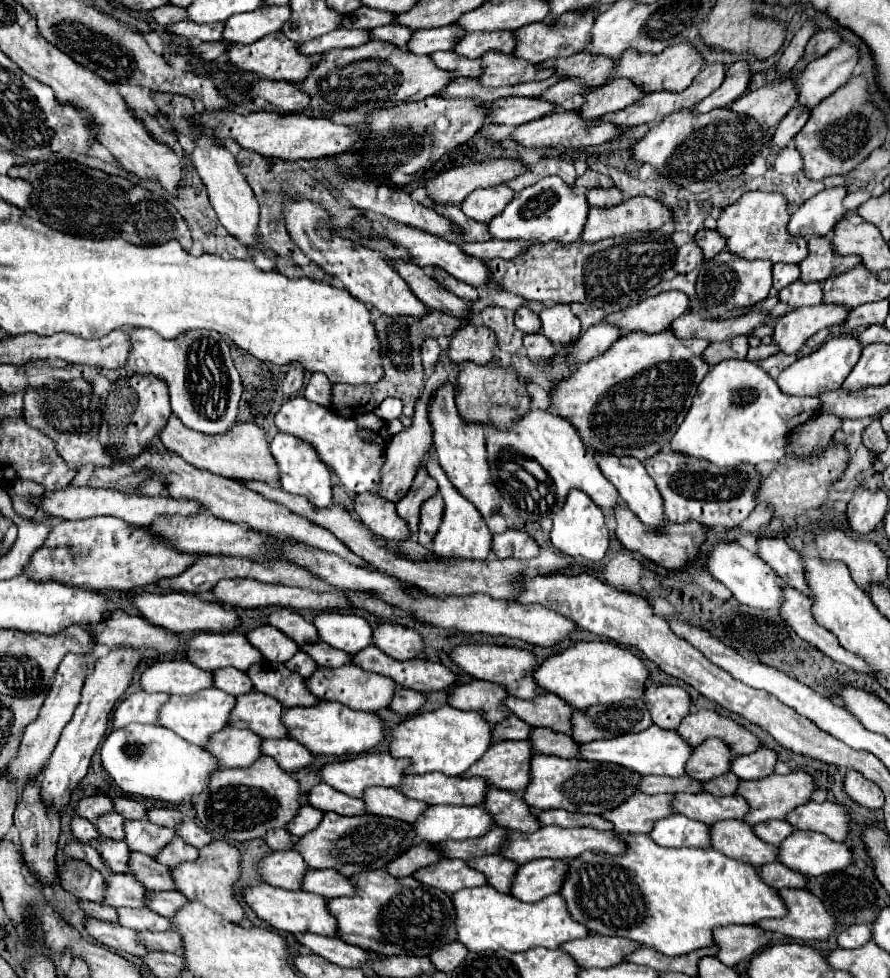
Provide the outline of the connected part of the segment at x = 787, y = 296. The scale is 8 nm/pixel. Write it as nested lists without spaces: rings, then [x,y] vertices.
[[[794,281],[792,285],[784,287],[778,293],[778,299],[786,303],[790,309],[800,309],[808,305],[818,305],[822,303],[822,287],[818,283],[802,283]]]

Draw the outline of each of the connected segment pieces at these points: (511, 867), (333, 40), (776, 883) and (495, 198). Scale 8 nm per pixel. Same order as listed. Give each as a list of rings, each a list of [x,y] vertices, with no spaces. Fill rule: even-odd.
[[[484,855],[484,857],[474,857],[468,861],[470,867],[480,871],[486,877],[486,885],[494,887],[500,893],[508,893],[512,885],[514,871],[518,869],[518,863],[506,861],[502,855]]]
[[[334,29],[334,33],[326,33],[314,41],[300,43],[298,51],[302,55],[322,55],[330,49],[346,49],[346,47],[358,47],[368,41],[368,31],[360,29]]]
[[[770,863],[770,865],[762,865],[756,867],[756,873],[760,875],[760,879],[774,887],[774,889],[782,889],[782,887],[806,887],[806,877],[802,877],[800,873],[784,867],[782,863]]]
[[[496,185],[490,189],[476,189],[462,201],[462,211],[466,217],[488,223],[492,217],[502,213],[502,209],[508,205],[508,201],[514,197],[508,185]]]

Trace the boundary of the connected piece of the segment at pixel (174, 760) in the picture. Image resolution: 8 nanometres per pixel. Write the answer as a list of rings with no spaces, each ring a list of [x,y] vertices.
[[[126,725],[114,729],[100,749],[102,767],[110,773],[116,785],[136,797],[154,797],[166,803],[190,801],[194,795],[206,789],[210,773],[218,767],[216,759],[210,757],[198,745],[192,745],[178,737],[174,731],[158,725]]]

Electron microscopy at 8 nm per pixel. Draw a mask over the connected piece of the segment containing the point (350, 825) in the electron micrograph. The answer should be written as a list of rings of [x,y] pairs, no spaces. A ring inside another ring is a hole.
[[[324,813],[318,829],[312,829],[302,839],[294,843],[294,849],[304,857],[310,869],[336,869],[338,873],[350,877],[362,871],[384,869],[394,857],[402,855],[414,845],[414,829],[404,821],[378,815],[358,815],[342,817],[336,813]]]

